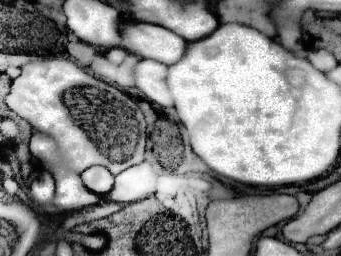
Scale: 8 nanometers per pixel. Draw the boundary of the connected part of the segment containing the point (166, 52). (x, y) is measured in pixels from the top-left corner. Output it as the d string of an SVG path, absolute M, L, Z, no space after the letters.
M125 22L125 50L139 56L139 58L151 58L163 64L175 64L183 58L187 52L189 42L175 32L145 24L145 22Z

